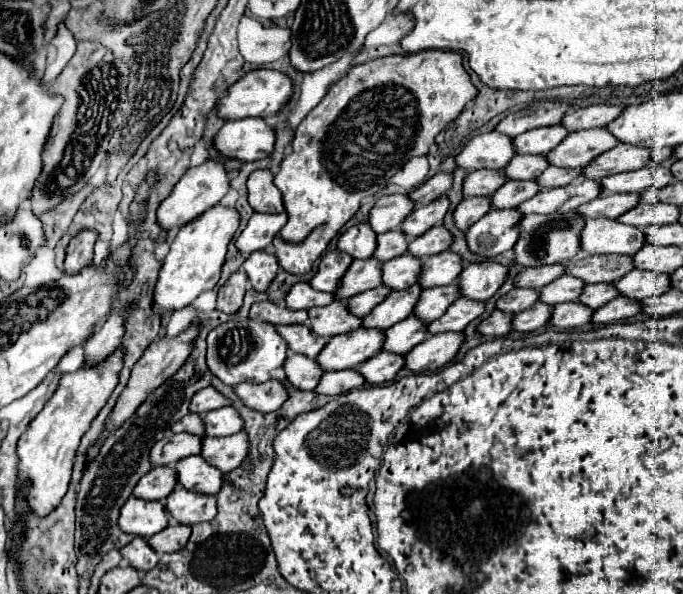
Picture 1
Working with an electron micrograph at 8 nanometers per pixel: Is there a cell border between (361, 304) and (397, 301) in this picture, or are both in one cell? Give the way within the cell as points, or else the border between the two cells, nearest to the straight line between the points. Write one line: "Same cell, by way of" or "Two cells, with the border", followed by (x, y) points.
Two cells, with the border (363, 317), (368, 316), (371, 309), (374, 309), (378, 304), (386, 300), (393, 291)

